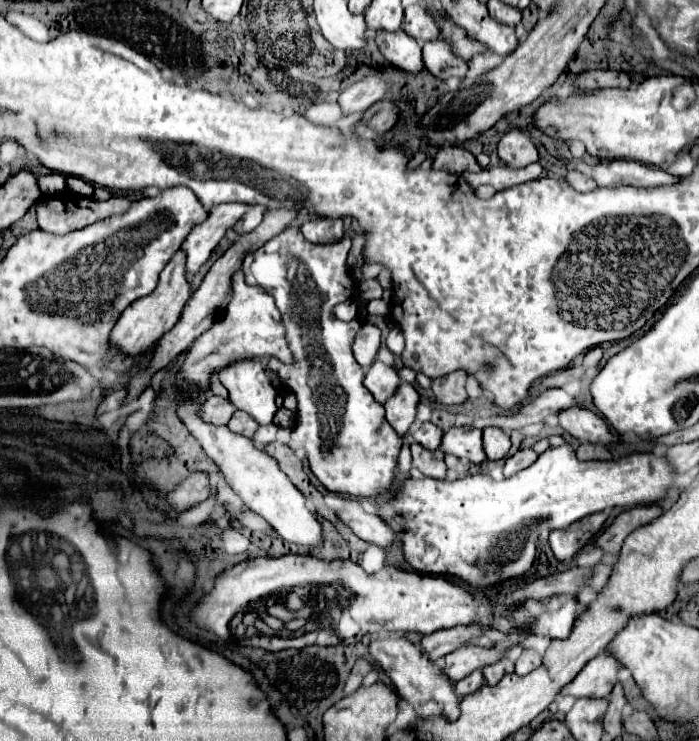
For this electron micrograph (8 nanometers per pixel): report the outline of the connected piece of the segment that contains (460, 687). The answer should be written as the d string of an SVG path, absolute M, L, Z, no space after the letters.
M475 669L473 673L469 673L467 677L463 677L461 681L455 683L455 691L457 695L469 695L469 693L475 693L479 687L483 685L483 673L481 669Z

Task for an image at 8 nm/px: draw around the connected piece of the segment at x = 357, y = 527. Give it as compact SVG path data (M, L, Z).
M343 497L345 505L347 505L347 511L339 515L339 519L351 527L351 531L367 541L367 543L373 543L381 549L389 549L395 541L397 541L397 535L395 531L379 517L379 515L373 515L373 513L367 513L359 501L353 501L349 497Z

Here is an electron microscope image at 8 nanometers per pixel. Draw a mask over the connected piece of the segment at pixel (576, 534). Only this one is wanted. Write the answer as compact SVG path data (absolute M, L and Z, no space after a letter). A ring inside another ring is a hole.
M593 513L575 521L567 529L555 529L549 533L549 545L559 561L569 561L579 549L583 549L589 539L603 527L607 513Z

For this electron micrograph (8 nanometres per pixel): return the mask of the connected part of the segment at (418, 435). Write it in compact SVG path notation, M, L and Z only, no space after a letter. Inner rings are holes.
M423 423L415 433L413 433L413 439L417 443L421 443L425 449L439 449L441 445L441 437L443 437L443 431L433 425L433 423Z

